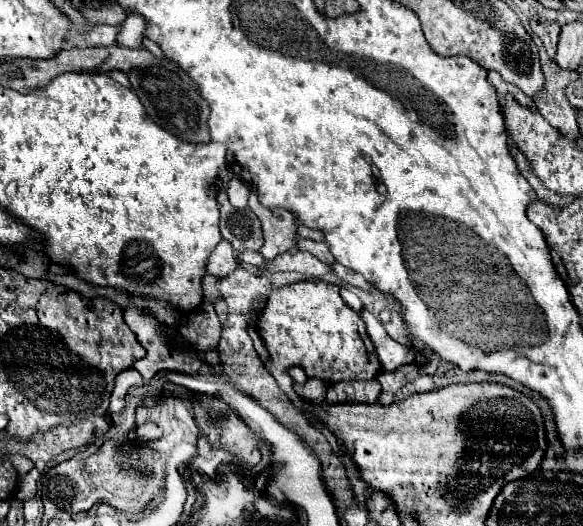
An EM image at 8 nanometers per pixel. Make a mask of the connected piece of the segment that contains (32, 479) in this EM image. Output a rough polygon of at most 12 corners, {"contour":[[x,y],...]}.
{"contour":[[33,468],[21,478],[17,498],[31,500],[35,496],[41,472]]}

